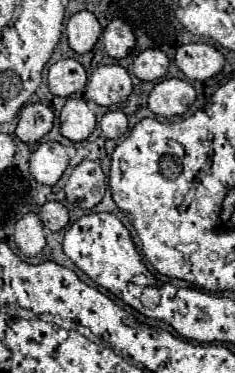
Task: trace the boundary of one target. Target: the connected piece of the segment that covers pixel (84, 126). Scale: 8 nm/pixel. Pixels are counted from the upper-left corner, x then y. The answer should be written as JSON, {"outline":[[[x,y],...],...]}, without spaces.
{"outline":[[[68,98],[60,114],[60,134],[72,142],[86,140],[94,130],[94,112],[82,98]]]}

